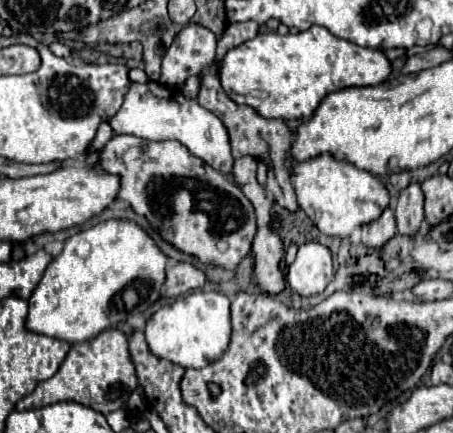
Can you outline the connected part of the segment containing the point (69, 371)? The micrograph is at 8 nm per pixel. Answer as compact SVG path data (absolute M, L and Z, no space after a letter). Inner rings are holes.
M108 328L102 334L98 334L94 340L72 344L58 372L52 378L40 382L32 394L22 398L16 404L16 410L32 410L46 404L72 400L90 406L102 414L110 414L114 410L120 410L128 402L136 386L138 380L136 380L134 362L128 352L128 338L120 330Z

